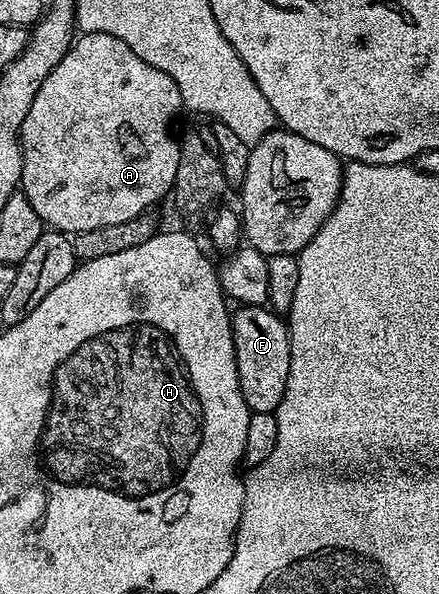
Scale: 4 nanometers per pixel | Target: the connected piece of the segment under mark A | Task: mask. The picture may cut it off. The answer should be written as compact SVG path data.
M95 32L95 34L79 33L74 39L74 43L68 48L68 52L48 72L48 80L40 84L40 92L36 92L36 100L32 100L32 108L28 108L28 116L24 116L22 125L22 137L20 145L22 147L22 180L20 183L20 192L32 204L36 216L47 227L65 232L73 236L80 232L88 232L88 228L104 228L104 224L124 224L136 216L147 213L151 209L153 202L158 202L162 197L169 195L174 189L176 180L176 168L180 164L180 152L178 151L180 142L177 137L170 135L170 125L174 122L178 110L183 109L180 88L176 88L176 80L168 76L160 68L152 68L124 40L116 40L116 36L108 36L104 32Z

